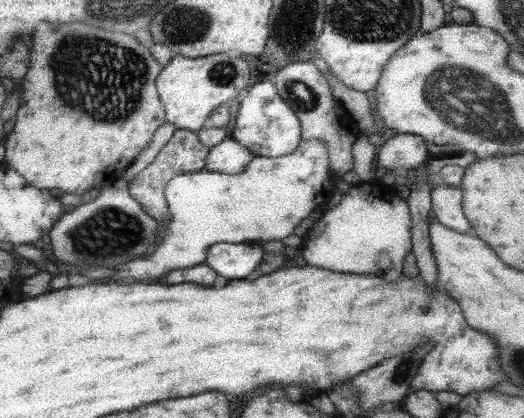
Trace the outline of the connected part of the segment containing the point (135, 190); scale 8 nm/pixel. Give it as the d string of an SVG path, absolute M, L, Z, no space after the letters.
M188 129L175 130L153 161L133 181L127 183L131 196L151 217L157 218L157 221L168 221L170 213L168 203L164 198L164 187L168 184L167 181L180 174L204 170L209 150L210 147L199 140L199 133Z

